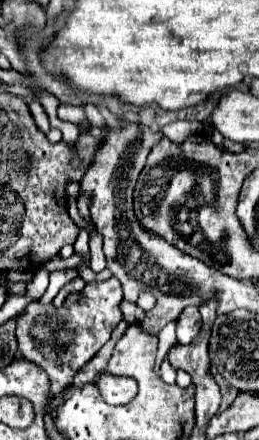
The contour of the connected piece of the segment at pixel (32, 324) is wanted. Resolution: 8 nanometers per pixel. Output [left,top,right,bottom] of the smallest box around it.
[16,278,122,400]

